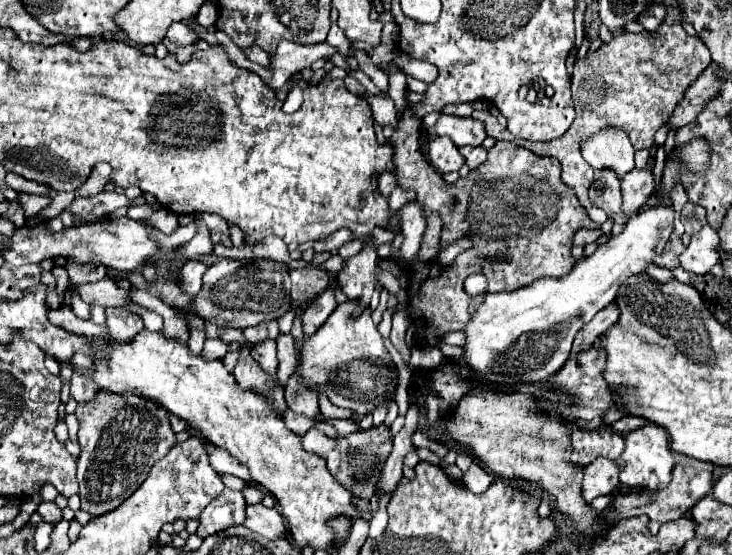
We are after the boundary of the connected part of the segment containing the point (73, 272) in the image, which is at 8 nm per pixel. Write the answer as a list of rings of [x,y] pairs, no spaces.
[[[68,262],[66,270],[70,272],[70,284],[78,286],[78,284],[90,284],[90,282],[98,282],[102,278],[106,278],[107,267],[105,266],[80,266],[80,264],[72,264]]]

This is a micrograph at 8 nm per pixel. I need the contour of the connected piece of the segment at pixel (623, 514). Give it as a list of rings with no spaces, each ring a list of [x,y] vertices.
[[[676,466],[674,468],[674,476],[672,476],[672,482],[668,486],[662,486],[658,488],[656,492],[620,492],[612,506],[618,514],[618,518],[632,518],[632,516],[640,516],[640,514],[646,514],[650,518],[650,532],[654,534],[664,522],[670,522],[670,520],[678,520],[682,516],[686,516],[692,506],[696,502],[700,502],[702,498],[710,496],[712,494],[712,472],[706,472],[706,470],[694,470],[694,468],[686,468],[686,466]]]

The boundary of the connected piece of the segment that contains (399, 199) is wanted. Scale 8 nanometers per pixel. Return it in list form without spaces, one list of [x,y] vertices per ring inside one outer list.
[[[397,186],[389,197],[389,206],[392,211],[399,211],[402,206],[416,199],[416,194],[410,191],[404,191]]]

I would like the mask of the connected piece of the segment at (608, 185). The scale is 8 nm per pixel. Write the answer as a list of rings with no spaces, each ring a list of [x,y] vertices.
[[[612,170],[596,172],[594,182],[590,186],[590,202],[602,208],[608,218],[624,216],[622,210],[622,194],[620,194],[620,180]]]

